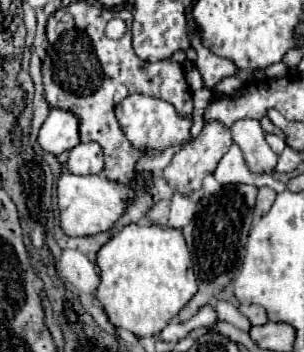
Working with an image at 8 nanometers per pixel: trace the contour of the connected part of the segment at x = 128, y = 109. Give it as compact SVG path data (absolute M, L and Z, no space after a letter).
M131 94L123 102L119 102L119 106L115 108L115 114L117 114L119 124L123 126L123 132L131 140L131 144L141 150L145 148L163 150L171 144L181 144L189 140L191 116L179 118L179 114L175 114L175 108L165 100L143 96L143 94Z

